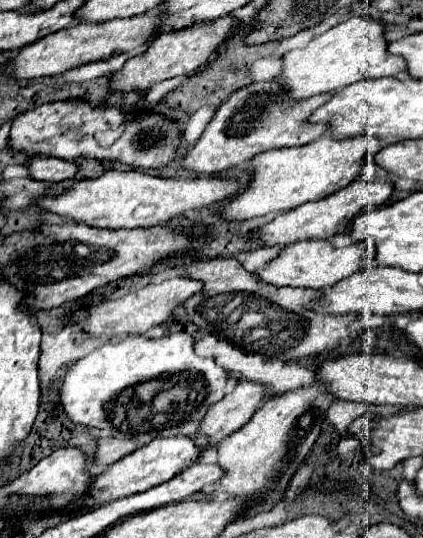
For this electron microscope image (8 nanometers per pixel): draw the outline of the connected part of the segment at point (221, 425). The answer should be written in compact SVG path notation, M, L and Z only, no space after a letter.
M241 379L237 387L231 393L227 393L221 401L211 405L207 415L199 421L197 431L191 435L195 447L205 451L223 441L227 435L239 429L239 425L251 419L251 415L255 413L255 409L259 409L263 399L265 389L261 383Z

